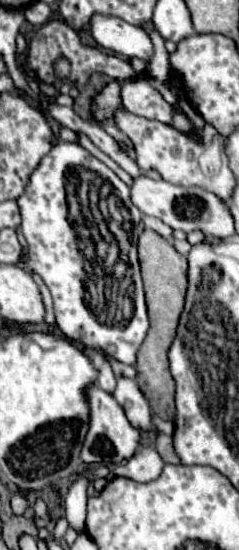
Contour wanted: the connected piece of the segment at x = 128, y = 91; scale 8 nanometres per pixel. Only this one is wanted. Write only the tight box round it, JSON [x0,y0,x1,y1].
[123,79,183,125]

